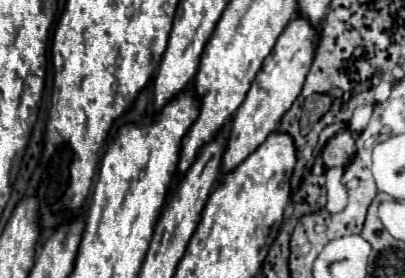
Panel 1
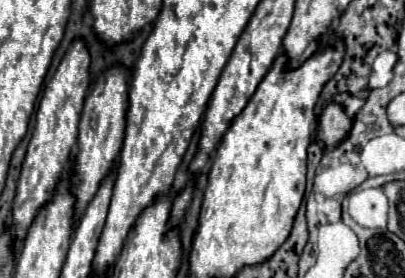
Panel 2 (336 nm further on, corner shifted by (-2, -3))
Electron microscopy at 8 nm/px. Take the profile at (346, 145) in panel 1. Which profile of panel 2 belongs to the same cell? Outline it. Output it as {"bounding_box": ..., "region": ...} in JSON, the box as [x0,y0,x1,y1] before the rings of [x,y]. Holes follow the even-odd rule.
{"bounding_box":[318,103,352,147],"region":[[[330,103],[324,107],[318,123],[318,141],[324,143],[324,147],[334,147],[350,133],[352,121],[346,117],[344,109],[338,103]]]}

